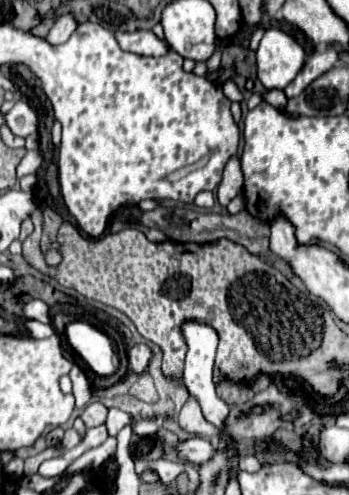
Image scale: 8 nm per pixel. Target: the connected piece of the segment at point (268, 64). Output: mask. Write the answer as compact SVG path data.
M278 28L266 30L256 50L258 80L266 90L284 90L304 64L302 46Z

